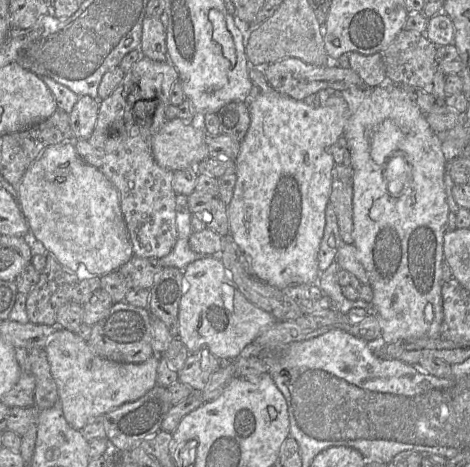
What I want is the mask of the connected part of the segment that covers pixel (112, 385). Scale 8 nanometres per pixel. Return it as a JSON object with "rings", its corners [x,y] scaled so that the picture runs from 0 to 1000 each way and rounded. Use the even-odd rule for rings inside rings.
{"rings":[[[121,702],[96,739],[106,792],[121,827],[123,852],[143,906],[172,921],[206,893],[281,861],[334,824],[338,762],[302,777],[253,777],[202,760],[183,730],[162,713]]]}

